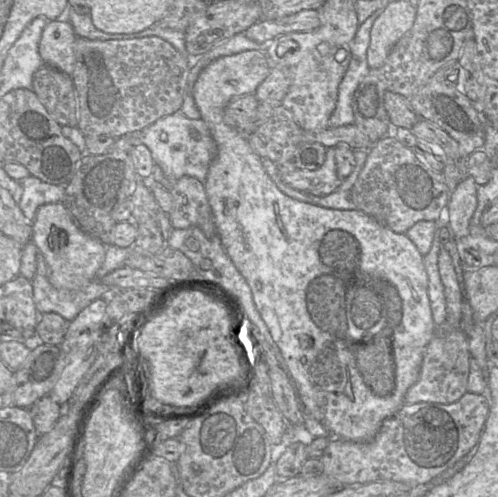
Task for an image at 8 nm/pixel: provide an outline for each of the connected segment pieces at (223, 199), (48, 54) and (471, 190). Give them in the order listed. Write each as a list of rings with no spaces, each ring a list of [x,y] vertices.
[[[247,50],[215,59],[200,72],[194,84],[192,93],[201,115],[200,119],[208,127],[216,145],[216,155],[210,164],[204,183],[208,202],[221,244],[250,286],[256,308],[279,347],[297,384],[302,405],[329,430],[331,436],[356,442],[369,441],[379,431],[383,421],[394,415],[404,405],[406,392],[419,378],[426,347],[437,334],[428,296],[428,275],[424,267],[424,256],[420,254],[406,234],[393,232],[358,209],[324,208],[295,200],[284,194],[265,171],[262,158],[251,147],[248,136],[224,122],[223,114],[226,104],[233,97],[254,93],[268,76],[271,68],[272,65],[263,50]]]
[[[65,16],[48,21],[38,45],[38,52],[44,64],[71,76],[75,67],[76,37],[71,23]]]
[[[471,176],[464,178],[450,194],[445,215],[437,222],[437,228],[449,223],[458,241],[469,234],[470,220],[477,207],[477,187]]]

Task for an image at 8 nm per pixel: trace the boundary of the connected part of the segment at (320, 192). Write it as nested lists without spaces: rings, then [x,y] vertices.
[[[335,147],[326,149],[325,161],[319,169],[296,169],[290,174],[282,175],[283,182],[314,196],[327,196],[337,190],[342,180],[336,172]]]

